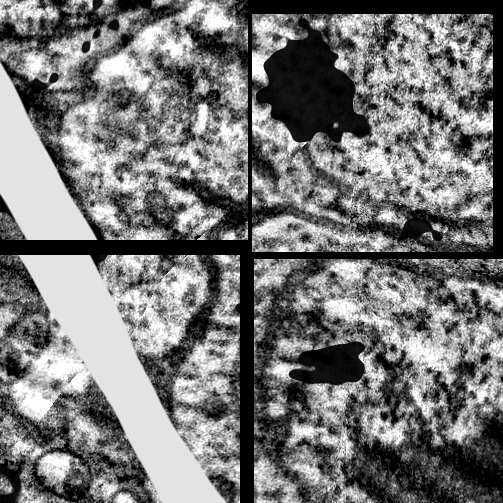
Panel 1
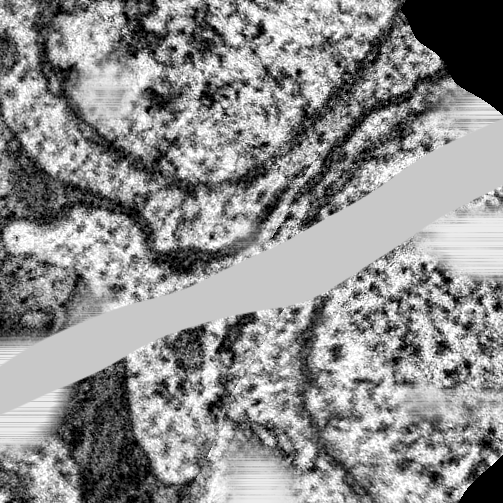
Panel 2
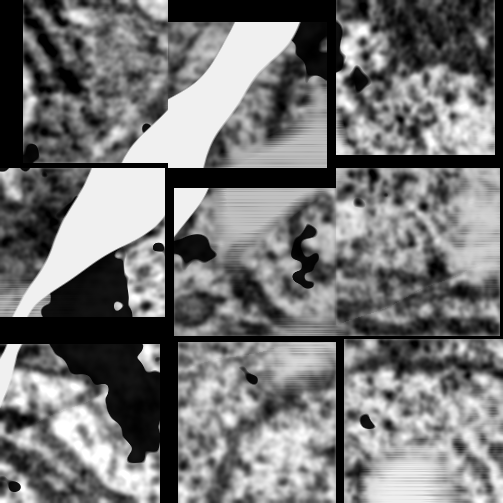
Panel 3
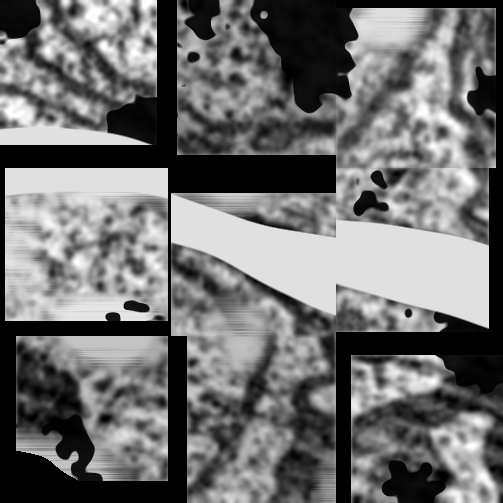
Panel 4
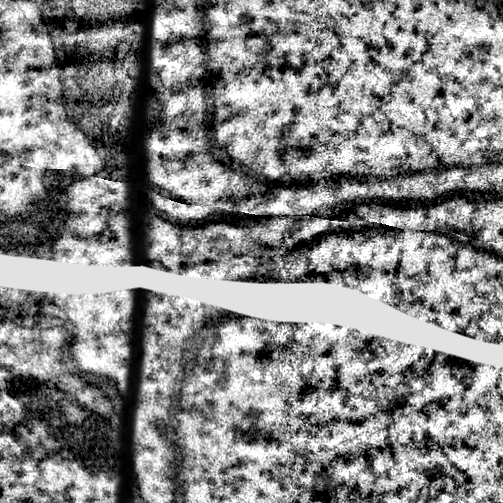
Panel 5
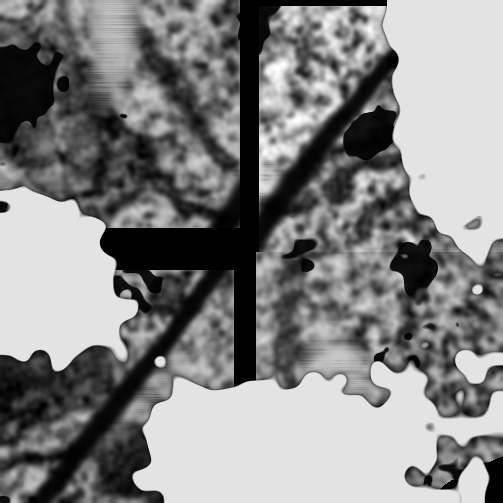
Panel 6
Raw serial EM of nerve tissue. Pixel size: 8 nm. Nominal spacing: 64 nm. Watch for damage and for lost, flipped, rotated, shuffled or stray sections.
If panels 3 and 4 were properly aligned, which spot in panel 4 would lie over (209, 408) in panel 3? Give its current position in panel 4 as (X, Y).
(353, 168)

